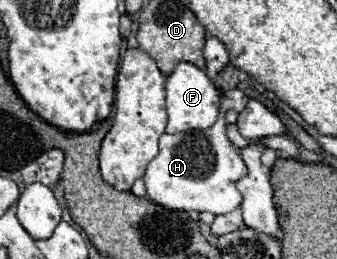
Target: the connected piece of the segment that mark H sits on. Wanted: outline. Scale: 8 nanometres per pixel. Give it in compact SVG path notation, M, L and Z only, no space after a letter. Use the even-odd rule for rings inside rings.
M225 114L207 130L191 130L181 134L163 134L159 154L149 162L145 186L149 200L169 210L197 210L211 214L227 214L241 204L235 182L247 174L237 148L225 136Z

